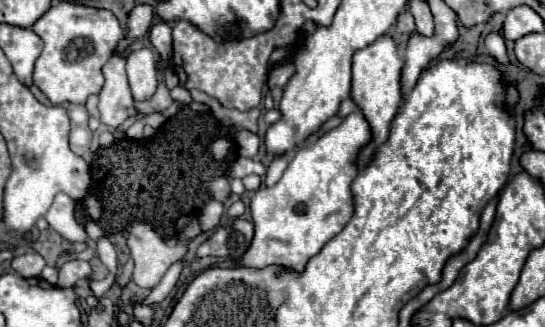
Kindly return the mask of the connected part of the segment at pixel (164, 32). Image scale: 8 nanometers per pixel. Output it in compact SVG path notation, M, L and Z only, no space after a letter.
M161 21L161 23L153 25L151 31L149 31L149 41L159 51L165 65L169 65L169 57L171 57L171 25L167 21Z

